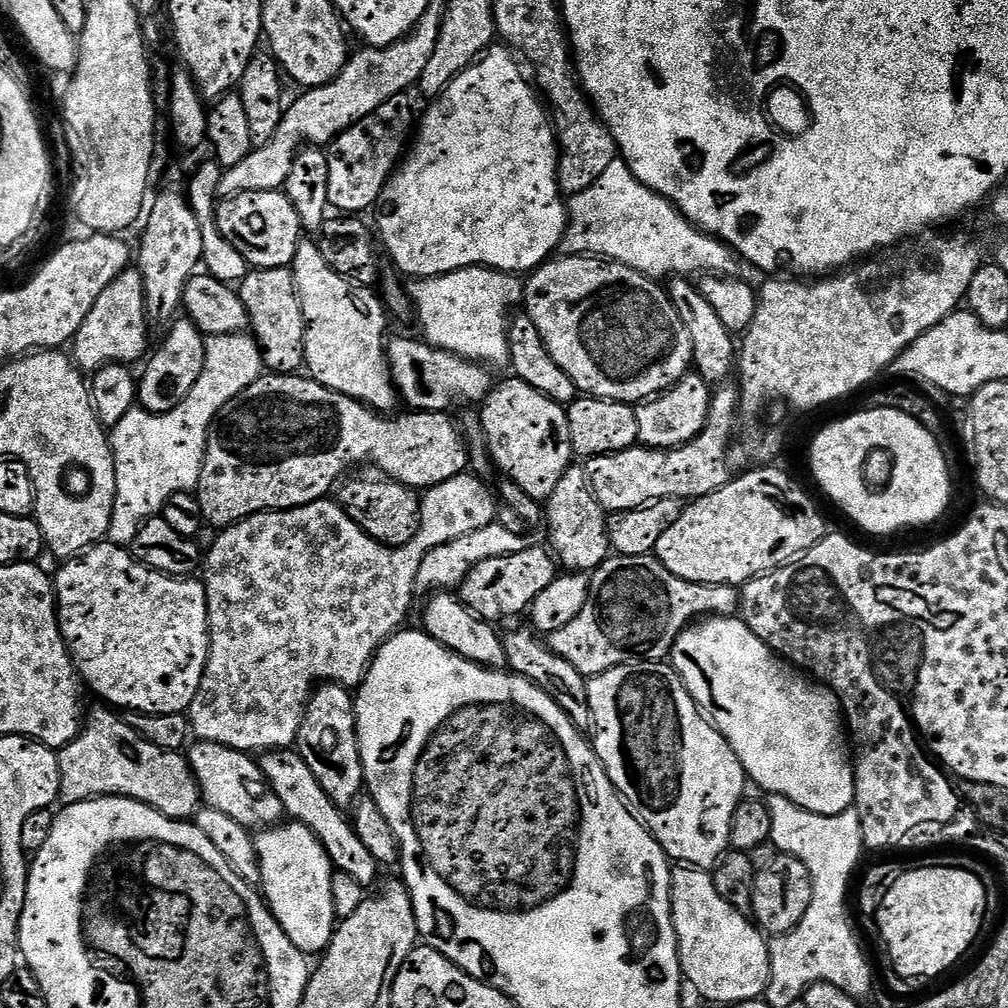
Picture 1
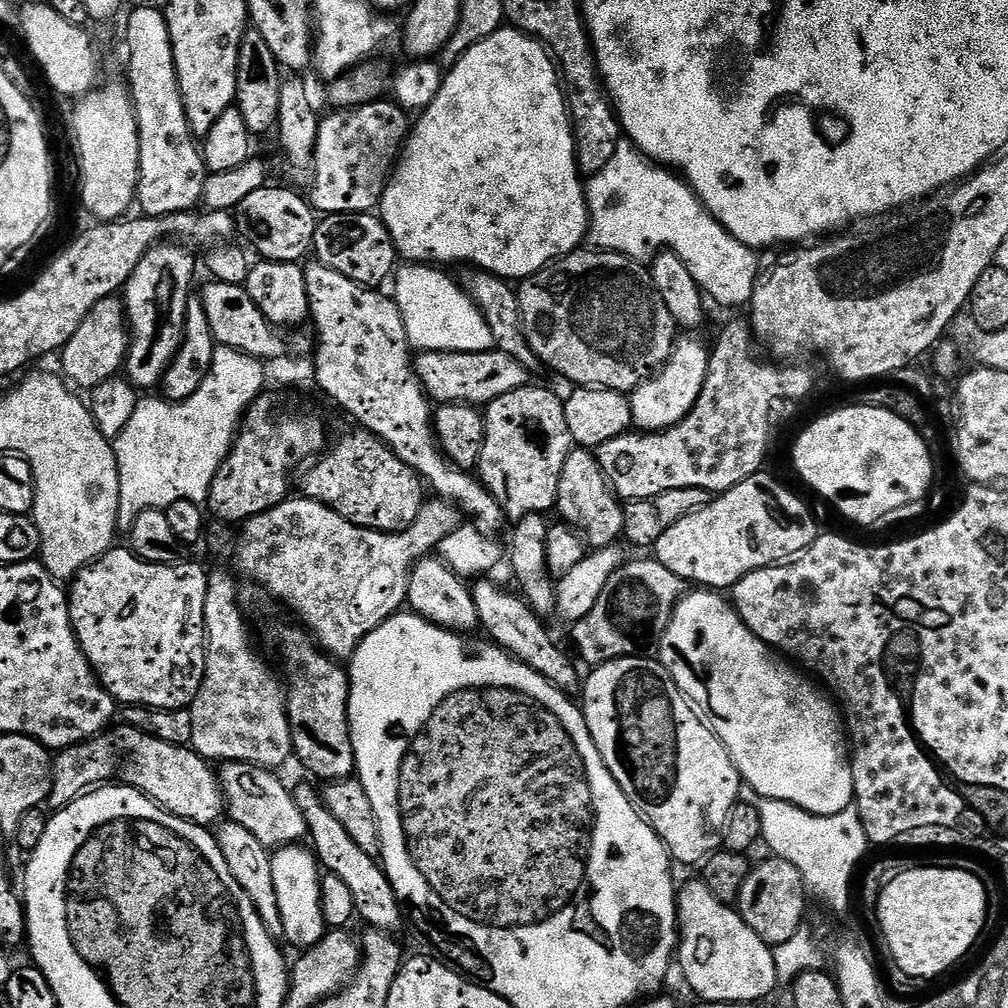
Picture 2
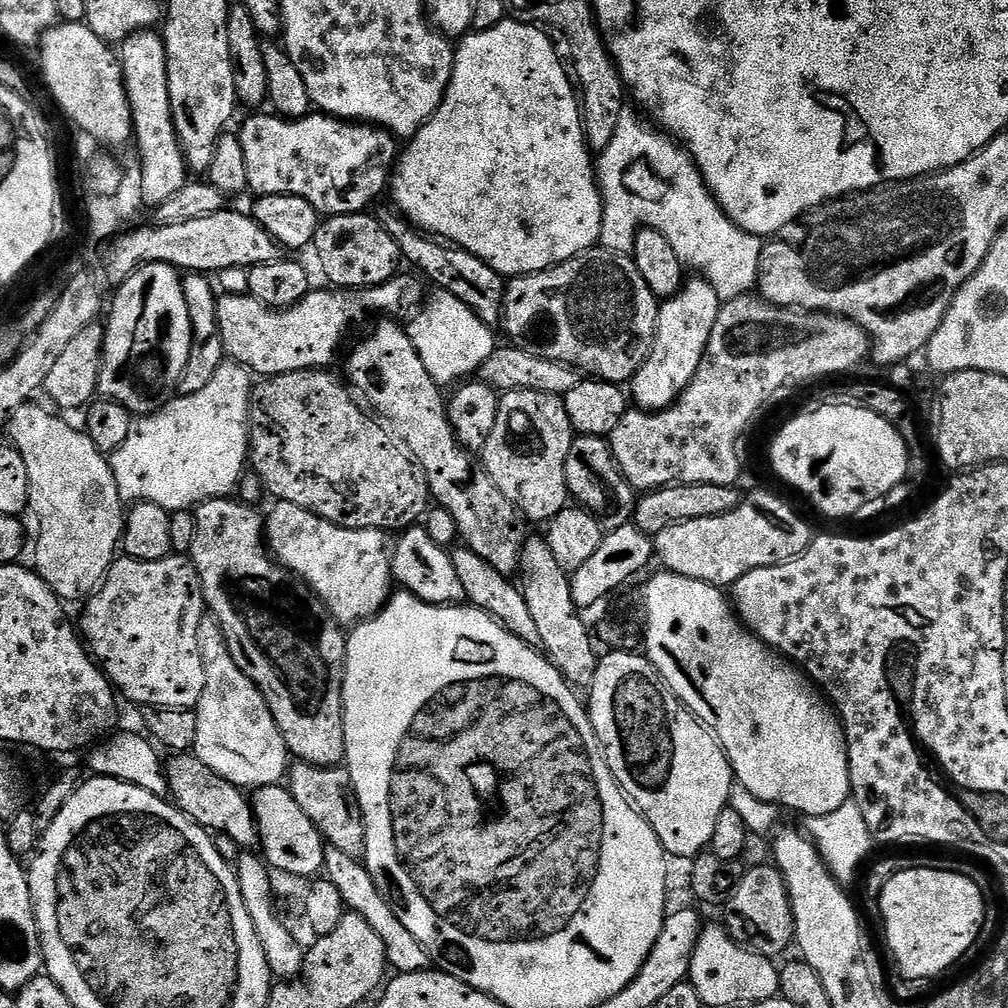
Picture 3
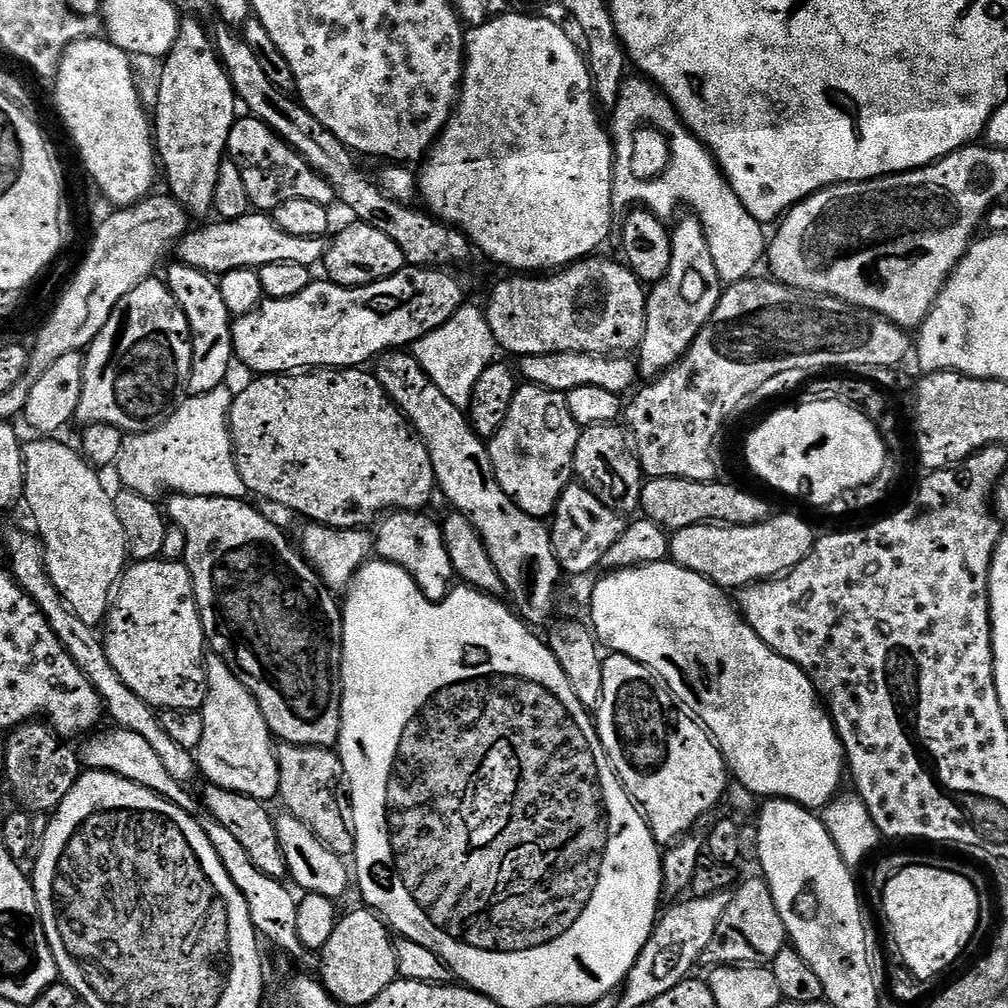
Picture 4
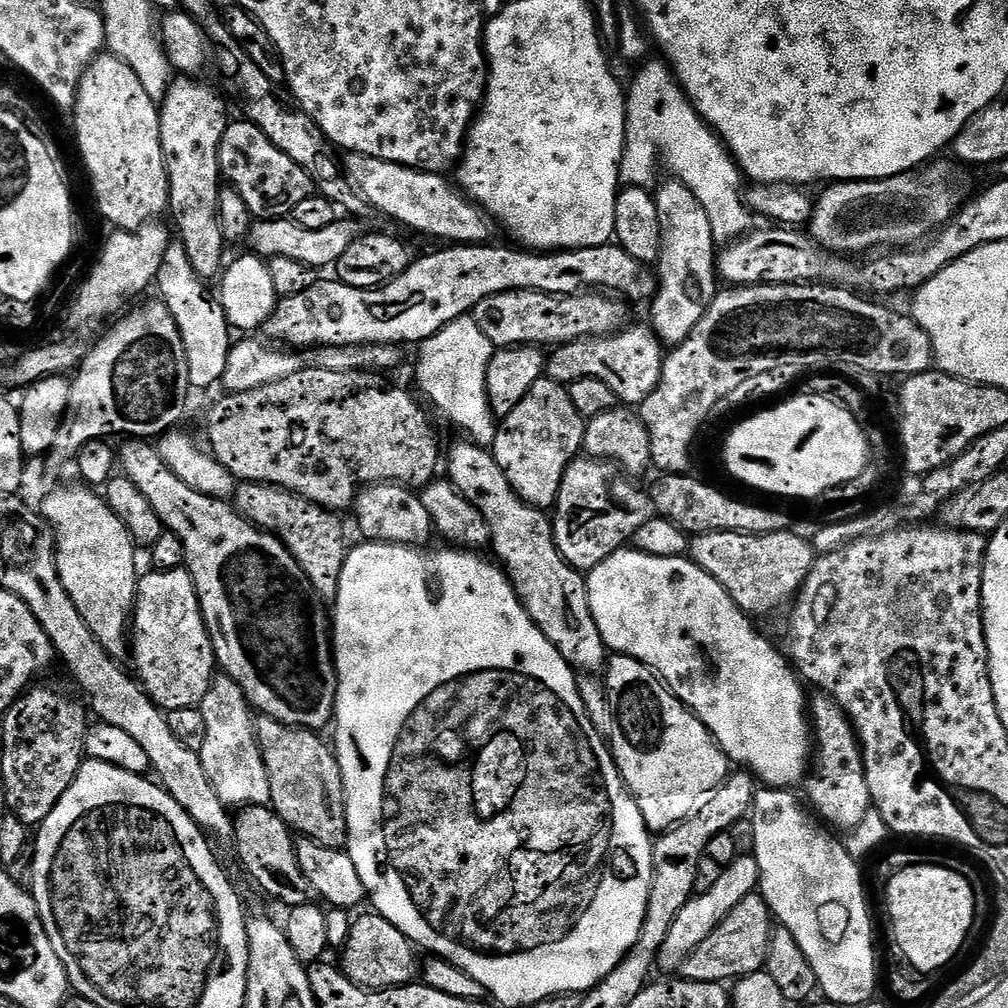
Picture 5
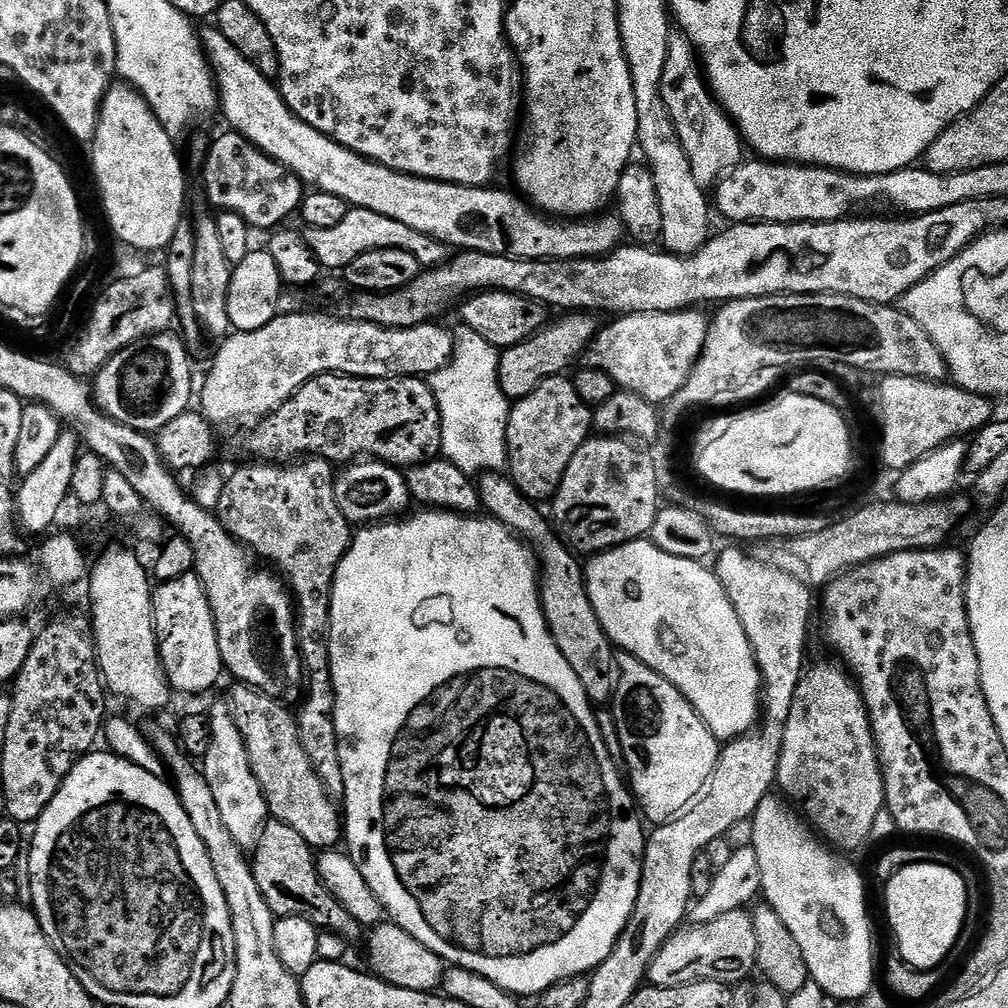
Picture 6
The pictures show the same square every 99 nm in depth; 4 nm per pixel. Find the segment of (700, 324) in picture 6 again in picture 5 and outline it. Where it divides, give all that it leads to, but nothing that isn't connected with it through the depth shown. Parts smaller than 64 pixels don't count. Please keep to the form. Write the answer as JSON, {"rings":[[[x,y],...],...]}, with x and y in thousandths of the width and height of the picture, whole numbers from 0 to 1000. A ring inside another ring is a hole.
{"rings":[[[624,323],[605,333],[582,333],[549,344],[542,353],[542,373],[561,383],[573,379],[573,375],[593,375],[593,379],[601,379],[609,387],[616,402],[634,403],[649,391],[657,375],[660,354],[660,342],[646,324]]]}

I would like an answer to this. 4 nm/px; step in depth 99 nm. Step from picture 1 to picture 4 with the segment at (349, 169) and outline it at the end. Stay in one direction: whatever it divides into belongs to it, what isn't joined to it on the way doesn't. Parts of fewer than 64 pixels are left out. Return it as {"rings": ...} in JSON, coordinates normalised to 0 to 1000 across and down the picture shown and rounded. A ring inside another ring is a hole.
{"rings":[[[243,114],[235,118],[228,129],[224,155],[233,161],[236,169],[240,169],[240,181],[244,181],[248,188],[248,200],[255,210],[269,212],[276,204],[280,204],[280,200],[292,200],[292,196],[304,196],[304,200],[315,200],[322,204],[333,198],[333,189],[324,179],[253,115]]]}

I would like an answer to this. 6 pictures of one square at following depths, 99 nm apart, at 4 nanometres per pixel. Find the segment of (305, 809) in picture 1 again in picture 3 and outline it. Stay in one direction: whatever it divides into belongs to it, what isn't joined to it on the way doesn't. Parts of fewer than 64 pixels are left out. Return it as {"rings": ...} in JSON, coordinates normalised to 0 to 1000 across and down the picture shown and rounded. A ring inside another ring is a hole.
{"rings":[[[328,839],[322,840],[321,847],[323,871],[334,880],[335,887],[339,887],[342,902],[363,911],[363,915],[367,915],[371,927],[375,927],[375,931],[379,931],[379,938],[383,938],[383,950],[386,957],[390,961],[393,960],[394,965],[426,963],[430,959],[431,949],[418,938],[415,931],[411,931],[411,927],[407,927],[407,923],[403,923],[403,919],[399,919],[393,903],[385,898],[381,888],[375,883],[375,879],[371,879],[371,871],[367,871],[365,862],[361,860],[360,856],[339,847],[339,843]]]}

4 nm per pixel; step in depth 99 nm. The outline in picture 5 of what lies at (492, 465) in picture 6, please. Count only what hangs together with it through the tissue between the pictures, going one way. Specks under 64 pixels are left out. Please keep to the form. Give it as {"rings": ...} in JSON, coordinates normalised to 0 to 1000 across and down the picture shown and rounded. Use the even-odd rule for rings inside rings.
{"rings":[[[467,312],[446,319],[415,345],[417,358],[413,361],[413,377],[425,392],[424,400],[429,400],[450,424],[457,425],[467,439],[477,442],[487,442],[494,424],[482,387],[482,367],[489,348],[486,335],[478,331],[478,323],[474,323]]]}

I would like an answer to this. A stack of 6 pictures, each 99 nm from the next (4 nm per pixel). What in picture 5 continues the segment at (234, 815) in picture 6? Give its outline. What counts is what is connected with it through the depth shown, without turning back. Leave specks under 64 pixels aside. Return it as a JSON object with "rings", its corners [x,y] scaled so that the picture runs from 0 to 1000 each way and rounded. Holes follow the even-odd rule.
{"rings":[[[215,670],[197,704],[204,712],[204,740],[200,740],[198,751],[212,784],[216,784],[216,792],[227,800],[269,799],[268,772],[254,735],[252,706],[236,677]]]}

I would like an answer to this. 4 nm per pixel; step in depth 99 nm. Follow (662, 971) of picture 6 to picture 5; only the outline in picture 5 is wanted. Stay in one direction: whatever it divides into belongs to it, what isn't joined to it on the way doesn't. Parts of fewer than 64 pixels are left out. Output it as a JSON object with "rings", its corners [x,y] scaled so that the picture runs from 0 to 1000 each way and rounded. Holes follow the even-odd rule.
{"rings":[[[747,887],[736,891],[736,895],[732,895],[732,899],[728,899],[728,903],[720,907],[720,911],[716,911],[704,931],[700,931],[700,935],[696,935],[696,938],[692,938],[692,942],[688,942],[685,950],[681,950],[681,954],[675,959],[674,967],[688,974],[712,976],[726,974],[733,969],[755,963],[762,949],[767,924],[768,910],[758,890]]]}

